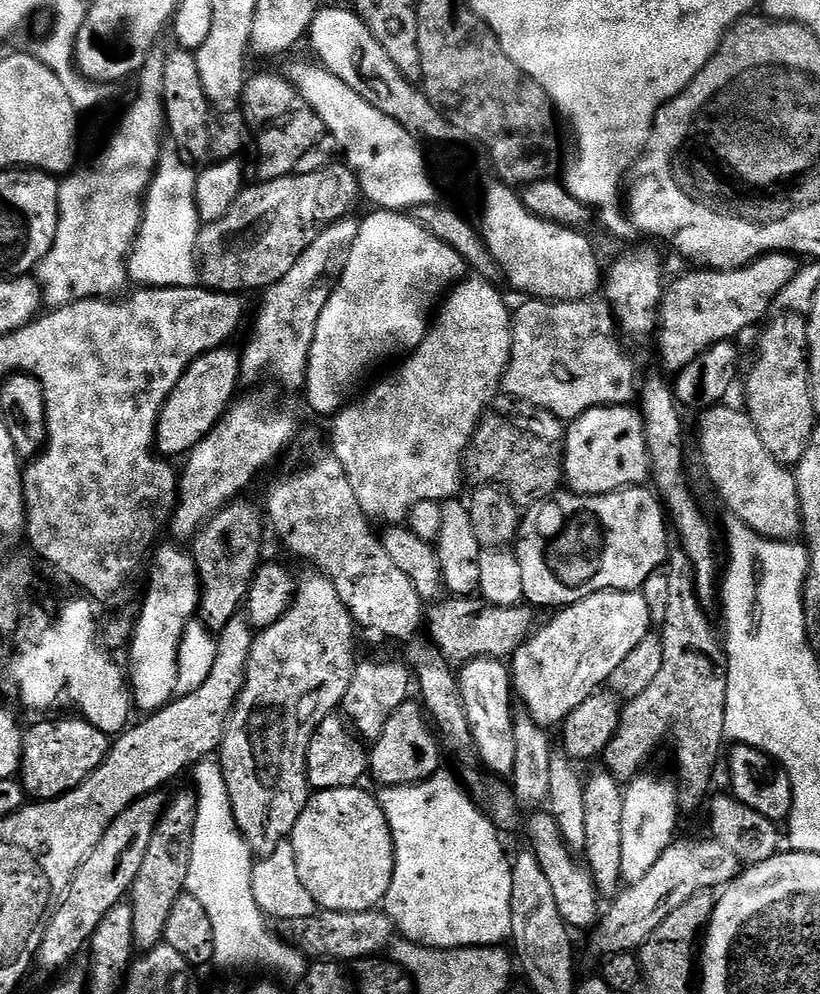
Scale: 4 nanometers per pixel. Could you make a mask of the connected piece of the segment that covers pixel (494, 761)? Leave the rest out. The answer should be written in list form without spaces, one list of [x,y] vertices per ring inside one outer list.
[[[479,656],[459,669],[460,689],[468,720],[472,724],[472,735],[478,741],[478,748],[484,751],[488,764],[499,777],[508,778],[516,769],[518,746],[514,738],[517,713],[512,712],[514,685],[509,665],[493,656]]]

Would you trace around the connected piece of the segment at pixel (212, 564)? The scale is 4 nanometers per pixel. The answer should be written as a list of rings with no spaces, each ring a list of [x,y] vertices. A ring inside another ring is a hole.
[[[229,503],[194,540],[194,554],[202,577],[202,599],[198,616],[216,634],[227,626],[230,618],[241,615],[252,580],[262,563],[260,555],[264,552],[265,517],[261,509],[259,512],[254,505],[240,503]]]

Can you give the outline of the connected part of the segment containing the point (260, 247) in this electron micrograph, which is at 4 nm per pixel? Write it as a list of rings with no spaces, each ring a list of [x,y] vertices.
[[[327,166],[316,173],[310,174],[291,174],[282,176],[278,180],[266,180],[263,182],[249,183],[238,194],[238,198],[234,198],[234,206],[230,206],[230,210],[224,215],[221,220],[213,224],[204,224],[200,233],[200,247],[198,249],[199,255],[202,257],[202,280],[207,287],[214,292],[227,292],[229,294],[244,294],[247,288],[260,288],[259,290],[266,290],[271,284],[276,284],[281,280],[285,274],[294,267],[294,262],[298,262],[298,258],[302,258],[302,254],[307,250],[314,238],[318,238],[322,234],[324,228],[328,228],[334,221],[343,220],[349,215],[348,212],[356,203],[362,200],[362,193],[360,191],[360,183],[358,178],[346,166]]]

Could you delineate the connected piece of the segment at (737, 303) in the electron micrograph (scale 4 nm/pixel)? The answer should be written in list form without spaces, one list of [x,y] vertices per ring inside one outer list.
[[[769,252],[768,255],[752,261],[743,268],[727,270],[696,270],[688,272],[681,280],[671,281],[665,291],[658,337],[660,336],[660,356],[664,364],[673,374],[679,374],[691,364],[699,361],[701,354],[707,352],[716,344],[731,341],[732,336],[747,330],[751,324],[756,324],[768,311],[773,310],[779,294],[798,273],[797,257],[787,252]]]

